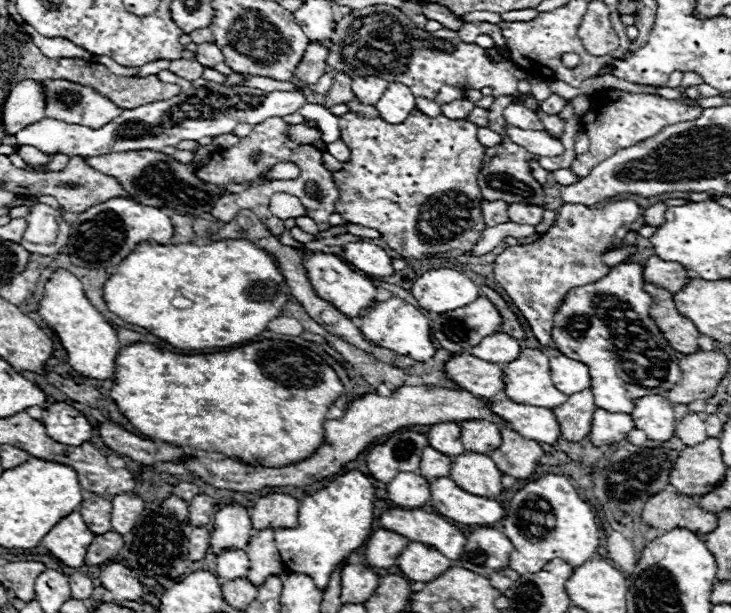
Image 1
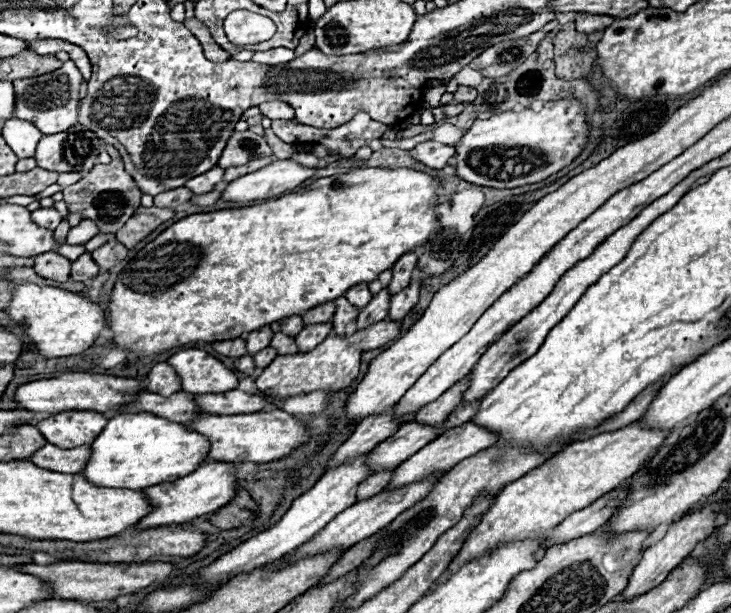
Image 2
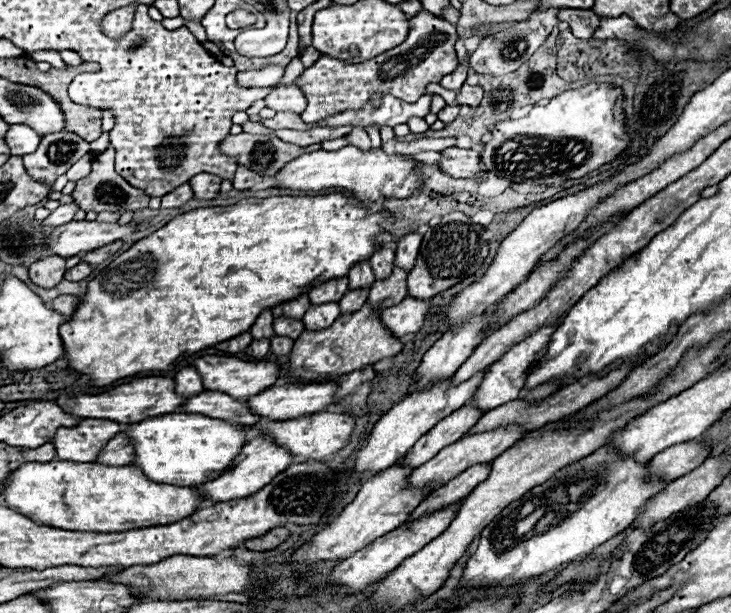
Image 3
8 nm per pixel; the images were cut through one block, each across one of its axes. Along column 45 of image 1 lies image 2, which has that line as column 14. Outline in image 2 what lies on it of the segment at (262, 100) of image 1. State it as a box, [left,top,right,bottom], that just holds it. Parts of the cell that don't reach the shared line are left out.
[2,118,42,158]

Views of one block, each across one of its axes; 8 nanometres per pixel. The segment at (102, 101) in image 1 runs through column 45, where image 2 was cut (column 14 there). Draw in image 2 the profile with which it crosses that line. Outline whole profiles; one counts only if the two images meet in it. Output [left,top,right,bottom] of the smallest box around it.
[14,60,82,134]

